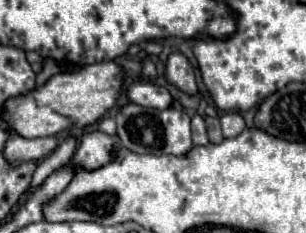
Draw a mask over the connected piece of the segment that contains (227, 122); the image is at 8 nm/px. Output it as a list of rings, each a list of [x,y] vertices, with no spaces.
[[[224,113],[220,117],[220,125],[222,125],[224,137],[236,137],[246,127],[240,113]]]

